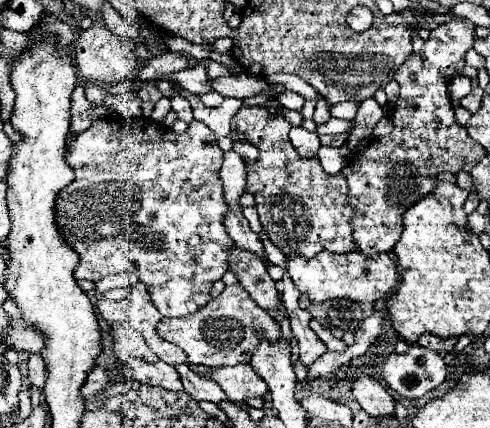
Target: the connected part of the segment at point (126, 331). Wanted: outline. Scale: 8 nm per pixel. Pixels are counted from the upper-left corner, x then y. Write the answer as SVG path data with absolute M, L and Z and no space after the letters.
M116 322L112 324L114 330L114 350L118 360L128 360L128 358L142 358L146 362L156 362L158 356L146 346L144 336L130 328L126 322Z

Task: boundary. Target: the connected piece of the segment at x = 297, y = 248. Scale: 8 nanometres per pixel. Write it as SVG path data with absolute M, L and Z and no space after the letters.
M242 106L236 114L238 132L258 148L258 160L246 164L246 192L256 196L256 210L268 238L286 256L312 258L322 250L346 254L356 250L352 240L352 206L348 204L348 182L340 174L326 174L318 158L302 160L288 140L290 122L272 114L268 106Z

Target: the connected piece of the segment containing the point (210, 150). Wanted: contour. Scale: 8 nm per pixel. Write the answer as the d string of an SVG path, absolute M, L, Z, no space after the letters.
M122 116L122 120L96 120L88 130L74 134L72 140L66 144L66 162L74 168L76 178L74 182L70 182L56 198L56 222L60 226L62 236L66 238L66 242L76 248L80 262L74 270L76 280L92 280L98 282L108 274L116 274L116 272L126 272L128 264L138 272L140 282L146 284L154 306L160 310L162 316L186 316L196 312L198 308L202 308L204 304L208 304L210 300L210 288L216 280L220 280L224 276L224 272L228 270L228 252L234 246L234 240L228 236L226 228L224 228L224 216L228 214L228 206L222 194L222 182L218 176L218 170L222 166L222 150L218 148L218 138L216 134L202 122L194 120L186 132L176 134L172 128L164 126L162 122L154 122L150 118L126 118Z

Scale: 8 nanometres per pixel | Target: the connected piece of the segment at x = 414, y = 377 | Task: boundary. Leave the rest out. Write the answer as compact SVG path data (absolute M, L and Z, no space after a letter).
M414 344L408 352L386 358L382 378L396 394L414 400L444 382L446 364L438 352Z

